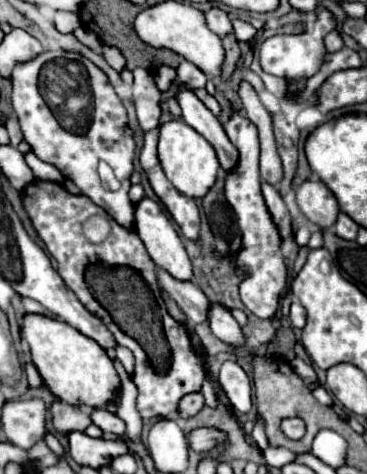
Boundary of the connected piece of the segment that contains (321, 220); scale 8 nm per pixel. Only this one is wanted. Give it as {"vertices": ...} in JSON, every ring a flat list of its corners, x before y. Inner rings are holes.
{"vertices":[[309,179,297,189,297,205,301,213,321,229,331,229,339,215,335,195,317,179]]}

